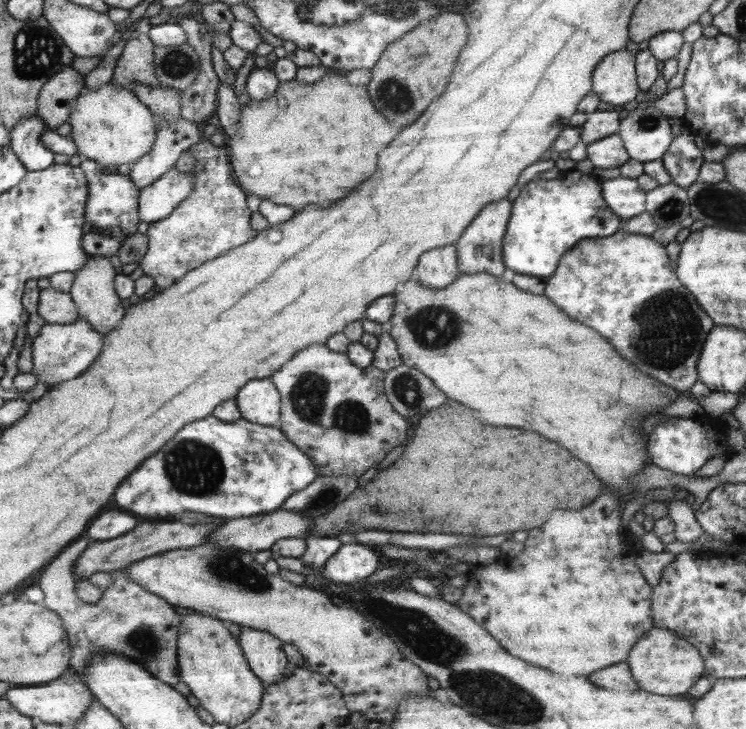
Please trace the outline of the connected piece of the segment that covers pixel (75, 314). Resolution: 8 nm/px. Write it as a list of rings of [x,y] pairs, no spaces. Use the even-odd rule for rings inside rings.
[[[52,287],[40,290],[37,311],[48,324],[74,324],[80,317],[77,303],[70,293]]]

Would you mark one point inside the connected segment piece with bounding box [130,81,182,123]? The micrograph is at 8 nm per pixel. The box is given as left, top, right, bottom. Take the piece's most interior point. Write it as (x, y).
(164, 102)

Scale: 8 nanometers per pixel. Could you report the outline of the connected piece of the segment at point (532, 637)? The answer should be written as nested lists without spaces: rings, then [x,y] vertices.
[[[608,488],[588,508],[552,512],[550,520],[546,524],[542,524],[542,528],[528,532],[528,538],[524,542],[524,550],[520,554],[513,557],[502,556],[494,563],[480,566],[476,572],[468,575],[468,583],[462,588],[464,590],[462,598],[457,600],[455,604],[459,609],[469,613],[474,620],[478,621],[478,624],[483,625],[499,642],[502,640],[502,644],[506,646],[507,650],[514,652],[514,656],[522,656],[522,660],[530,660],[530,664],[538,664],[540,668],[550,668],[552,672],[558,672],[562,676],[587,677],[588,674],[592,674],[596,670],[601,671],[602,668],[624,662],[629,658],[628,652],[641,640],[642,635],[655,627],[652,607],[654,586],[649,584],[643,570],[636,563],[638,552],[634,550],[632,544],[626,544],[626,540],[622,538],[622,518],[620,516],[622,516],[620,498]]]

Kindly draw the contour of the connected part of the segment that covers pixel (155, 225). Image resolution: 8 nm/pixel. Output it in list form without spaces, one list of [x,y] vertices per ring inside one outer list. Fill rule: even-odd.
[[[208,139],[190,147],[189,152],[192,158],[196,158],[194,167],[189,171],[194,176],[194,190],[168,218],[148,224],[149,246],[139,266],[144,275],[154,278],[155,285],[142,299],[152,299],[158,293],[156,286],[161,290],[172,287],[178,279],[201,264],[217,259],[236,246],[250,243],[258,234],[250,224],[251,210],[246,206],[246,192],[232,176],[225,146],[216,147]]]

